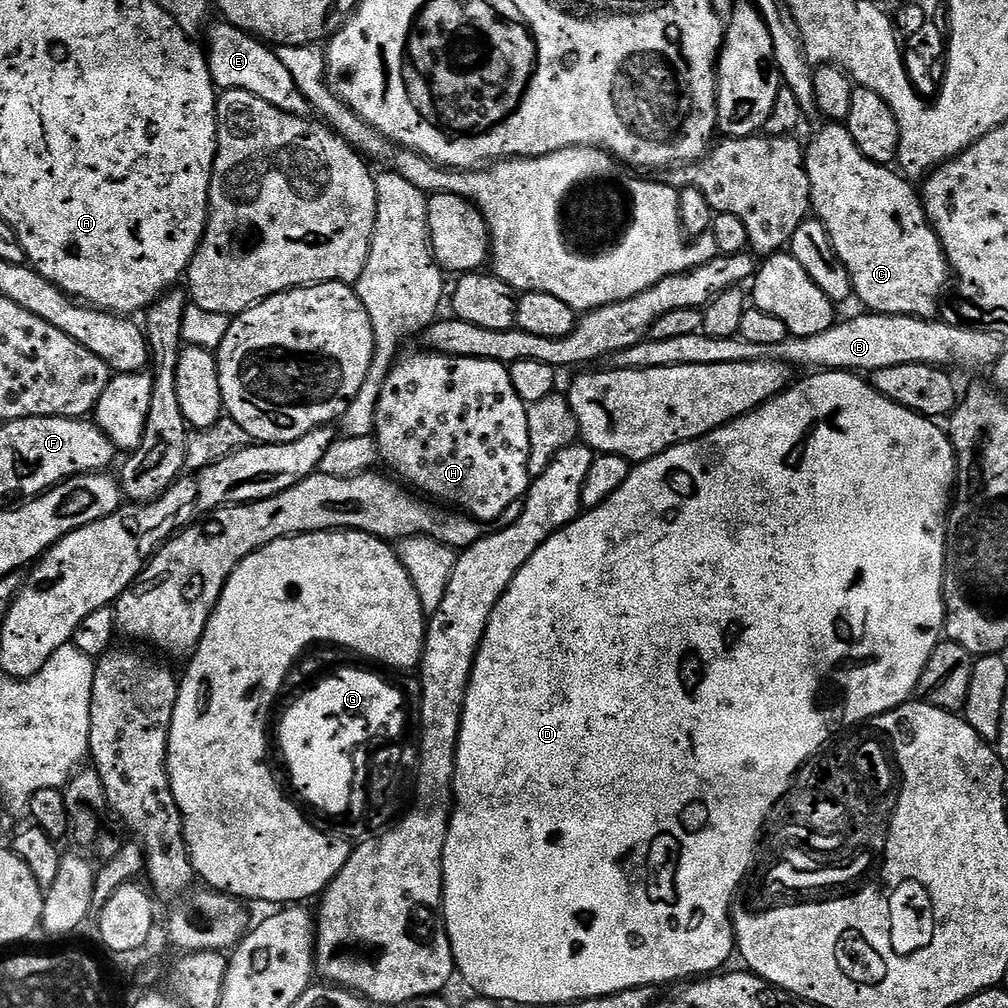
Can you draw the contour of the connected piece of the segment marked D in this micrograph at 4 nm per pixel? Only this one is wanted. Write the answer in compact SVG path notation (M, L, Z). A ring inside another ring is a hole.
M820 370L805 376L808 376L805 380L797 379L779 396L767 400L753 412L714 429L710 434L676 444L654 458L639 461L626 482L622 482L622 486L610 494L608 501L587 509L546 542L542 542L542 546L538 546L538 550L530 554L530 562L518 570L498 606L494 606L476 655L474 670L470 674L464 713L460 716L460 736L456 739L456 773L452 783L452 821L444 847L444 925L450 938L455 971L464 975L465 982L476 991L473 993L497 1002L509 1000L512 1004L567 1006L575 1000L593 1000L595 996L609 996L631 988L672 984L675 980L688 982L693 978L719 973L725 967L723 964L734 956L736 948L730 915L733 899L752 867L752 857L756 855L769 814L784 799L800 769L833 739L832 731L836 724L859 726L865 720L909 703L917 695L916 687L922 678L922 670L926 670L930 654L934 654L945 635L944 561L948 551L948 513L956 486L956 451L947 431L937 421L890 402L890 398L878 394L878 390L874 390L874 386L863 375Z

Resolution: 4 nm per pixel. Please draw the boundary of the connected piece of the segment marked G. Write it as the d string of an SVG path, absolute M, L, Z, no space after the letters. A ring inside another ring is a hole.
M349 666L335 679L324 678L324 688L316 692L303 691L301 697L285 712L280 722L280 748L292 782L301 796L323 815L325 812L340 812L350 797L351 764L348 752L352 752L360 740L368 736L393 736L400 731L400 698L392 692L391 683L381 675L362 673L360 667Z

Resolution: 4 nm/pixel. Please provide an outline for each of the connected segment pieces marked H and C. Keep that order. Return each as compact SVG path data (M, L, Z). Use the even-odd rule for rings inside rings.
M423 351L405 355L393 364L386 386L382 386L374 433L379 459L383 463L385 460L401 481L409 480L404 482L413 489L421 488L416 490L425 497L447 502L473 520L496 520L507 508L515 509L528 495L528 405L518 398L518 390L514 390L505 365L482 358L458 358L442 352Z
M824 122L821 125L812 141L807 141L804 157L812 191L811 211L815 219L826 226L830 242L834 242L834 250L852 279L855 299L860 299L868 312L881 312L884 316L935 317L944 291L950 288L950 267L940 239L928 223L917 185L915 188L912 185L915 183L899 171L891 172L893 169L889 165L866 158L843 123Z

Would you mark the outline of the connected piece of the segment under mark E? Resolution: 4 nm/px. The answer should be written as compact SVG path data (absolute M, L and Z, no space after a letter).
M227 22L219 23L216 25L213 23L206 32L206 37L208 36L208 48L206 44L208 69L217 89L225 92L246 90L250 94L262 98L262 102L270 102L270 106L274 106L286 114L308 116L310 112L308 100L298 90L294 77L290 75L290 70L286 70L282 58L278 58L276 51L250 32L244 32Z

